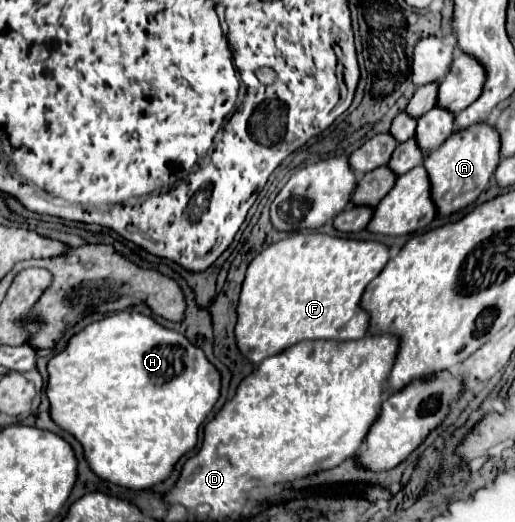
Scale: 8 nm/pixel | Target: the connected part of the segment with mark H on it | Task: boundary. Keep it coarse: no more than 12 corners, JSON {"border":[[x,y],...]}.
{"border":[[136,311],[48,361],[50,417],[102,481],[148,489],[220,373]]}

